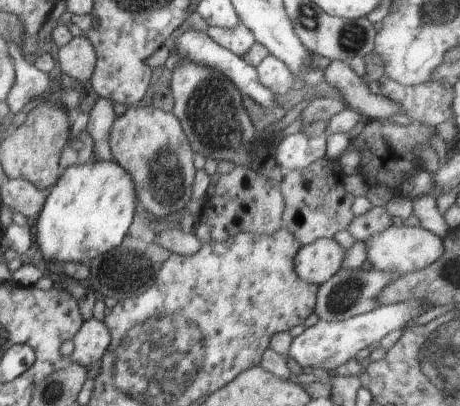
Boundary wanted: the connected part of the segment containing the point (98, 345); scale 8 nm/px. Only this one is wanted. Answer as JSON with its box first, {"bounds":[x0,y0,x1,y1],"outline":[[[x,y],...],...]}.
{"bounds":[70,317,110,367],"outline":[[[91,317],[84,321],[72,341],[74,352],[70,359],[73,363],[86,367],[105,354],[110,345],[110,332],[104,322]]]}

